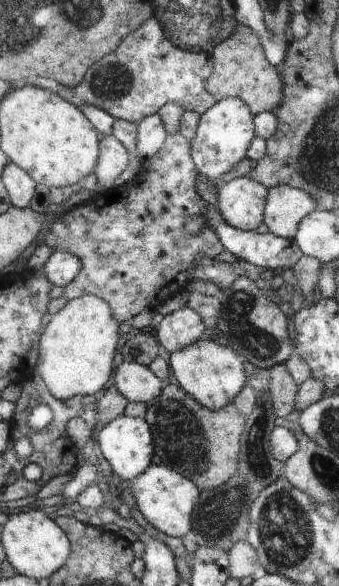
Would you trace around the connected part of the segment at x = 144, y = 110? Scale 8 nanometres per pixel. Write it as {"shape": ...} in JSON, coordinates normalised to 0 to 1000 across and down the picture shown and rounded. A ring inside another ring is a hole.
{"shape":[[[445,27],[398,55],[375,58],[336,87],[277,108],[233,147],[209,150],[168,135],[118,130],[83,140],[139,150],[233,183],[283,181],[339,203],[404,213],[440,196],[472,191],[499,174],[522,174],[546,189],[590,196],[622,186],[640,167],[617,160],[605,147],[628,123],[628,104],[617,92],[528,84],[484,58],[472,36]]]}

